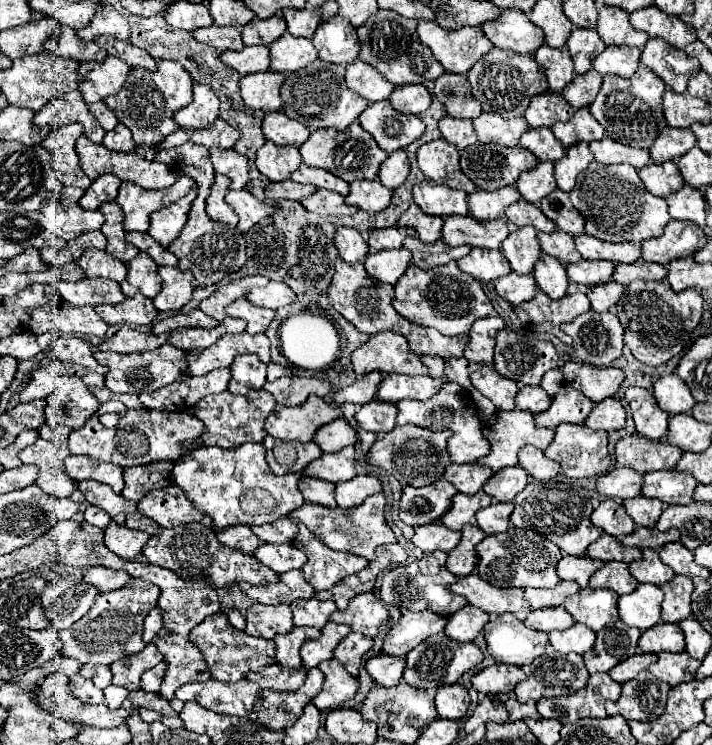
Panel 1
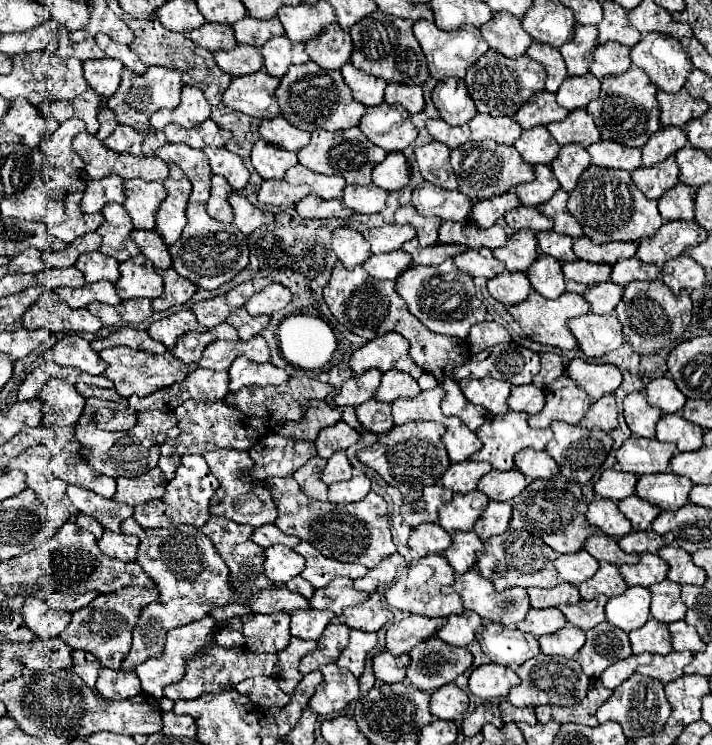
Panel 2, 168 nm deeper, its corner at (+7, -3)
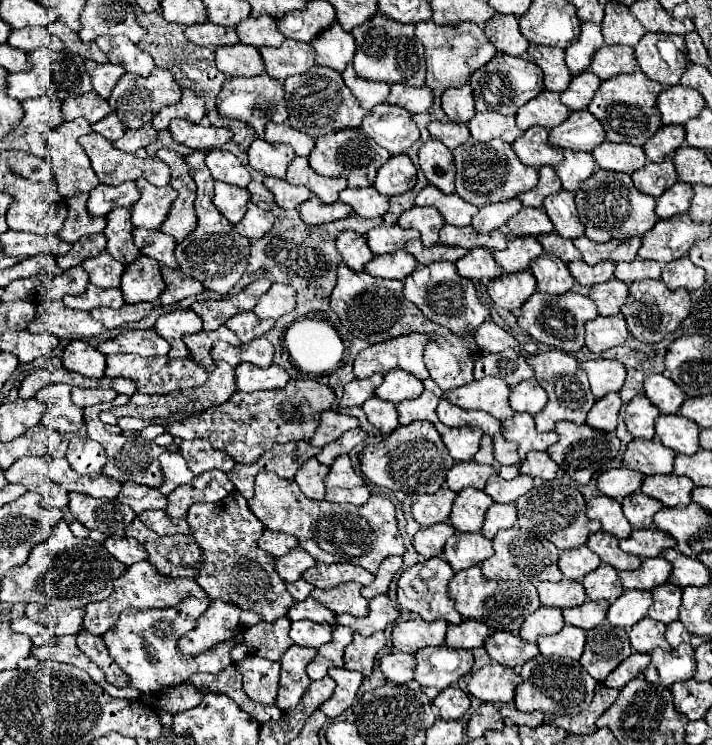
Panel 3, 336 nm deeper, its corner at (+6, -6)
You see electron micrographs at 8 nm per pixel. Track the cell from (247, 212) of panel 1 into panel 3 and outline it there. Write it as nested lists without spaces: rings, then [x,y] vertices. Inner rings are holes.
[[[248,203],[248,211],[246,215],[242,217],[240,223],[234,225],[234,229],[248,237],[250,241],[256,241],[260,239],[266,231],[270,231],[274,225],[274,215],[270,211],[262,211],[260,207],[256,207],[254,203]]]

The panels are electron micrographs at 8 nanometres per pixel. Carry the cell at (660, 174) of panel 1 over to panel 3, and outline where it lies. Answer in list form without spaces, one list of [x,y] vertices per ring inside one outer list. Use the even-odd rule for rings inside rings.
[[[666,157],[662,163],[646,163],[632,175],[632,181],[642,193],[660,197],[672,183],[678,181],[672,157]]]

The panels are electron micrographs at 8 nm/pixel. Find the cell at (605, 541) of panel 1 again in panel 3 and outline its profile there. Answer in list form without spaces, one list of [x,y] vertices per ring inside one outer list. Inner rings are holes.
[[[598,531],[594,535],[590,535],[586,547],[590,551],[594,551],[602,563],[606,565],[612,565],[614,569],[622,571],[622,569],[638,569],[640,567],[640,559],[632,553],[624,553],[620,547],[618,547],[618,539],[610,533],[604,533],[604,531]]]

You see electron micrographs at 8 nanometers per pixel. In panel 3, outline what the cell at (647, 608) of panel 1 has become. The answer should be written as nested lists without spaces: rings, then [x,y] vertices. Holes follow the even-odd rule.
[[[624,591],[620,599],[616,599],[608,609],[608,621],[614,627],[630,629],[638,621],[642,621],[648,613],[648,607],[652,605],[650,591]]]

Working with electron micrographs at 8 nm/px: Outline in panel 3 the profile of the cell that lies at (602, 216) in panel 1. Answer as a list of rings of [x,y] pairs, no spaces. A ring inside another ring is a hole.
[[[596,169],[592,177],[580,183],[580,191],[576,193],[576,207],[582,225],[586,227],[586,237],[598,243],[610,239],[630,239],[630,237],[644,237],[652,225],[658,223],[654,213],[656,199],[640,193],[628,173],[612,173],[606,169]]]

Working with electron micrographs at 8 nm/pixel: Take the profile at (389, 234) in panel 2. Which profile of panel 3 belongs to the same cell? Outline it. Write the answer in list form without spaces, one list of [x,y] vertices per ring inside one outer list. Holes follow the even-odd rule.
[[[382,225],[368,231],[368,247],[374,251],[374,255],[384,255],[398,251],[406,245],[410,239],[418,239],[420,233],[416,229],[400,229],[398,225]]]

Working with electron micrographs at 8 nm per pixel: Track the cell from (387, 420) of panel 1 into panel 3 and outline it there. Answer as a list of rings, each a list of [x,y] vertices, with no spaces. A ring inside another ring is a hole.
[[[372,397],[362,405],[362,409],[364,409],[368,421],[376,429],[380,429],[382,435],[390,435],[398,427],[398,411],[396,411],[394,403],[382,401],[378,397]]]

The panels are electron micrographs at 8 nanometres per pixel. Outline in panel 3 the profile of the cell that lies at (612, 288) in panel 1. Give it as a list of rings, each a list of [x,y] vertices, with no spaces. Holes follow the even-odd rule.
[[[618,279],[598,283],[598,285],[590,287],[588,297],[596,303],[598,315],[618,315],[620,307],[624,305],[624,301],[628,297],[628,285]]]

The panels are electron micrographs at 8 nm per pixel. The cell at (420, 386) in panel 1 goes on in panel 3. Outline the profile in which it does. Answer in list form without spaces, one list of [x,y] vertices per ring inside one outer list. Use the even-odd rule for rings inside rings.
[[[390,371],[384,375],[384,383],[376,389],[376,397],[390,401],[390,403],[400,403],[404,399],[414,399],[424,391],[424,385],[412,377],[406,371]]]

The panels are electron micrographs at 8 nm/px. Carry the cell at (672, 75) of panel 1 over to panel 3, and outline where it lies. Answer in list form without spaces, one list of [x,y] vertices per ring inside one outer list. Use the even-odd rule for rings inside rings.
[[[646,33],[634,47],[640,69],[664,87],[680,83],[682,73],[688,69],[686,45],[680,35],[654,35]]]

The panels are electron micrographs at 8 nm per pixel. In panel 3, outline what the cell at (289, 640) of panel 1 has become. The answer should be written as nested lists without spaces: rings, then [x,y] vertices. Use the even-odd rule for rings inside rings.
[[[292,645],[280,659],[282,663],[282,673],[280,673],[280,689],[276,697],[276,705],[286,711],[298,705],[300,697],[312,683],[310,677],[306,675],[306,665],[314,659],[316,649]]]

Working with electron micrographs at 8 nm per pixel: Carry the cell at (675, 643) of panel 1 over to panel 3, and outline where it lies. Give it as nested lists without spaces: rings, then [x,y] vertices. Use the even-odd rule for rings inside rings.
[[[644,617],[640,623],[636,623],[630,629],[628,637],[630,637],[630,645],[638,653],[650,653],[650,651],[654,651],[658,647],[664,649],[664,651],[668,651],[670,645],[664,639],[664,633],[666,633],[666,625],[664,623],[654,621],[650,617]]]

